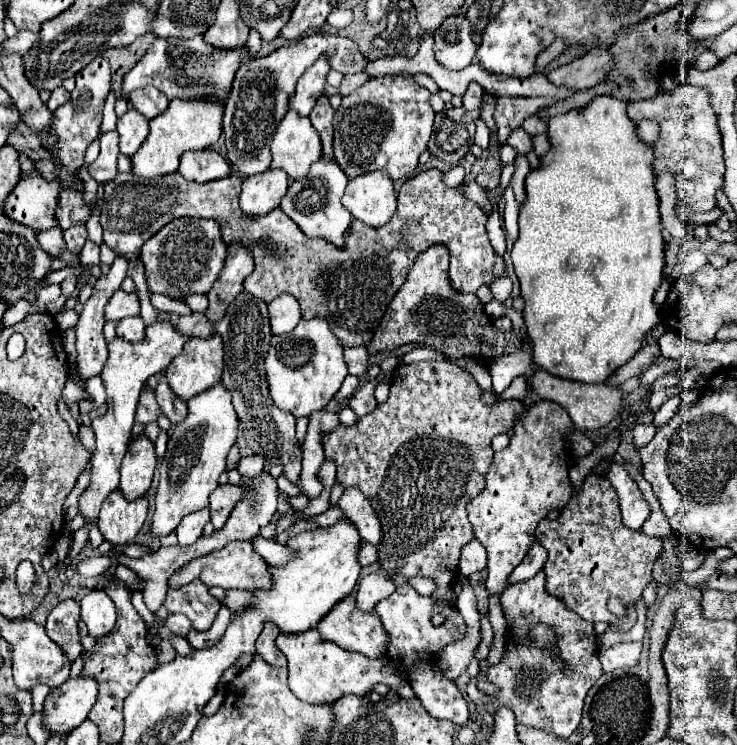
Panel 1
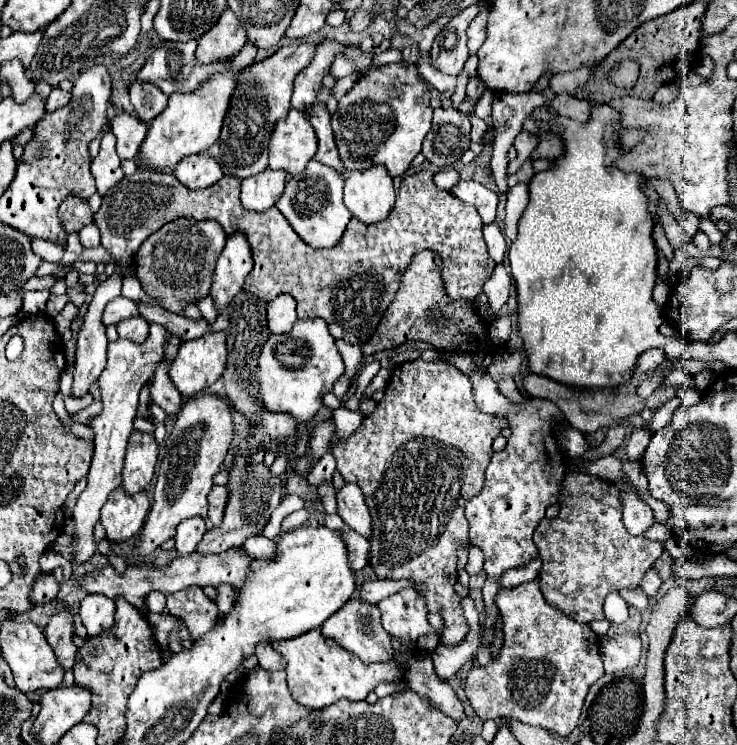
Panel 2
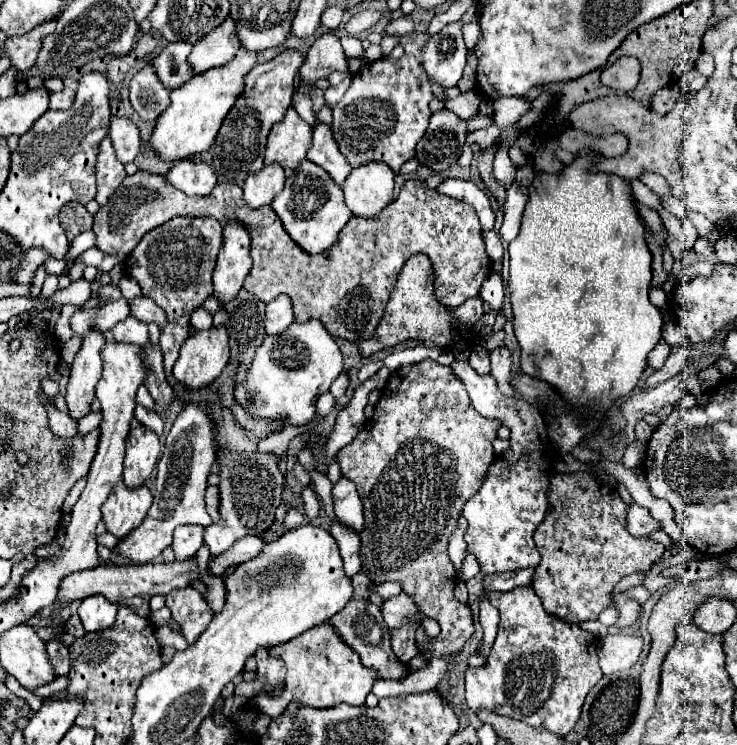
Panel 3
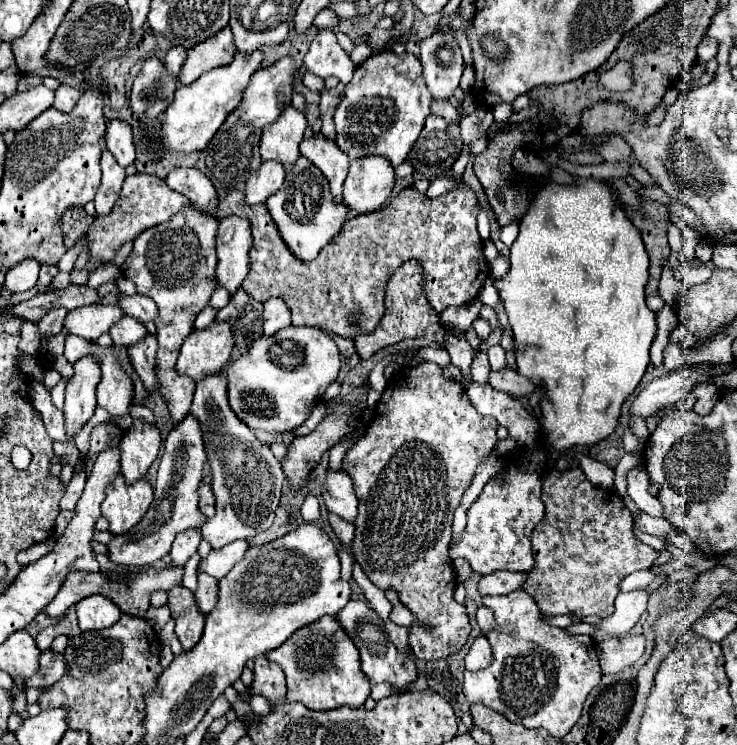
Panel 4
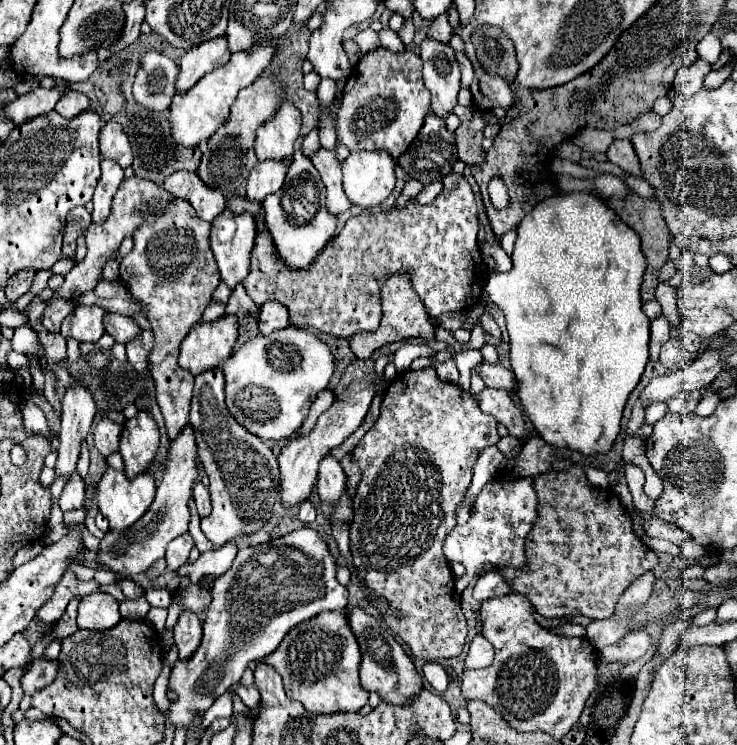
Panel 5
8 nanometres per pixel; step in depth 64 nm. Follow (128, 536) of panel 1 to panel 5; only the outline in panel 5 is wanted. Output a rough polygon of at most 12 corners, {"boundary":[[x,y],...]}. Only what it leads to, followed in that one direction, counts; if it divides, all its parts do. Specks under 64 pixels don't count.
{"boundary":[[108,468],[100,514],[122,532],[150,508],[154,478]]}

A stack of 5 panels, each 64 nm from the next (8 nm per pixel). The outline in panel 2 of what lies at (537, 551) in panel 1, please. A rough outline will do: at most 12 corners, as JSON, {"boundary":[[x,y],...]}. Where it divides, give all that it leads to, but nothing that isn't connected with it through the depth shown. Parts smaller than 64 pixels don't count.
{"boundary":[[542,560],[508,570],[500,584],[514,588],[538,576]]}

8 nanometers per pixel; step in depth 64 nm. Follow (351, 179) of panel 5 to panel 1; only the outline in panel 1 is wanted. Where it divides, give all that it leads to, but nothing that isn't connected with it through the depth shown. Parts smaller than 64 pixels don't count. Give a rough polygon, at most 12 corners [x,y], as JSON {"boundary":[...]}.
{"boundary":[[384,170],[348,180],[344,208],[384,226],[396,192]]}

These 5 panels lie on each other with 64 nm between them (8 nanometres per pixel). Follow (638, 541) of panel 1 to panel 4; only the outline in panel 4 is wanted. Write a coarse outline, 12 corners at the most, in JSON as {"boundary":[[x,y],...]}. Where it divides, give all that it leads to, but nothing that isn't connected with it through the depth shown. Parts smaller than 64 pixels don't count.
{"boundary":[[544,476],[526,590],[544,616],[610,616],[654,564],[614,490]]}

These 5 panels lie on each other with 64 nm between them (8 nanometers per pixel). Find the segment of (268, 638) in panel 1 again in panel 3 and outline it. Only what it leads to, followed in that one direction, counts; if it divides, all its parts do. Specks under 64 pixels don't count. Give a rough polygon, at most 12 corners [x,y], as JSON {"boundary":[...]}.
{"boundary":[[266,648],[256,652],[256,678],[238,684],[242,698],[252,698],[262,690],[282,682],[284,662],[270,656]]}

